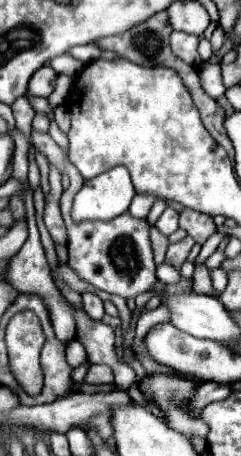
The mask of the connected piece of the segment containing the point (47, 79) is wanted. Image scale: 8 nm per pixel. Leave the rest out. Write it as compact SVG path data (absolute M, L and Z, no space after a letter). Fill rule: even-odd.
M42 66L36 74L32 74L30 84L28 84L28 92L32 96L48 98L54 90L54 82L56 82L56 72L50 66Z

